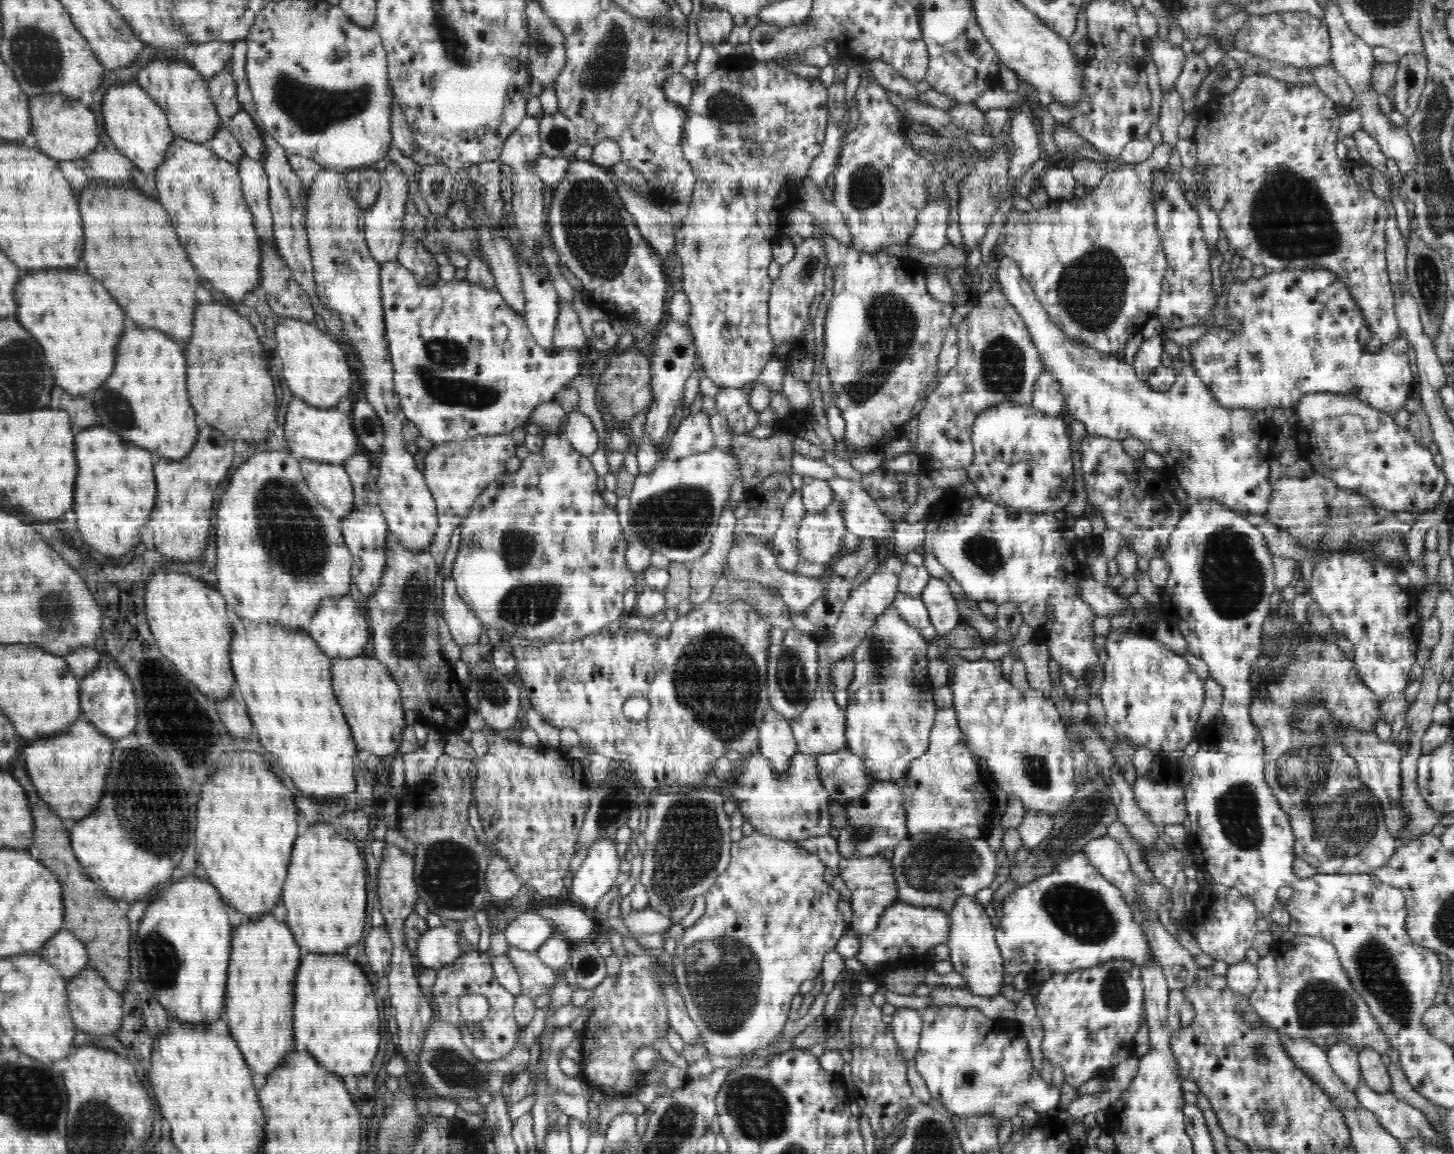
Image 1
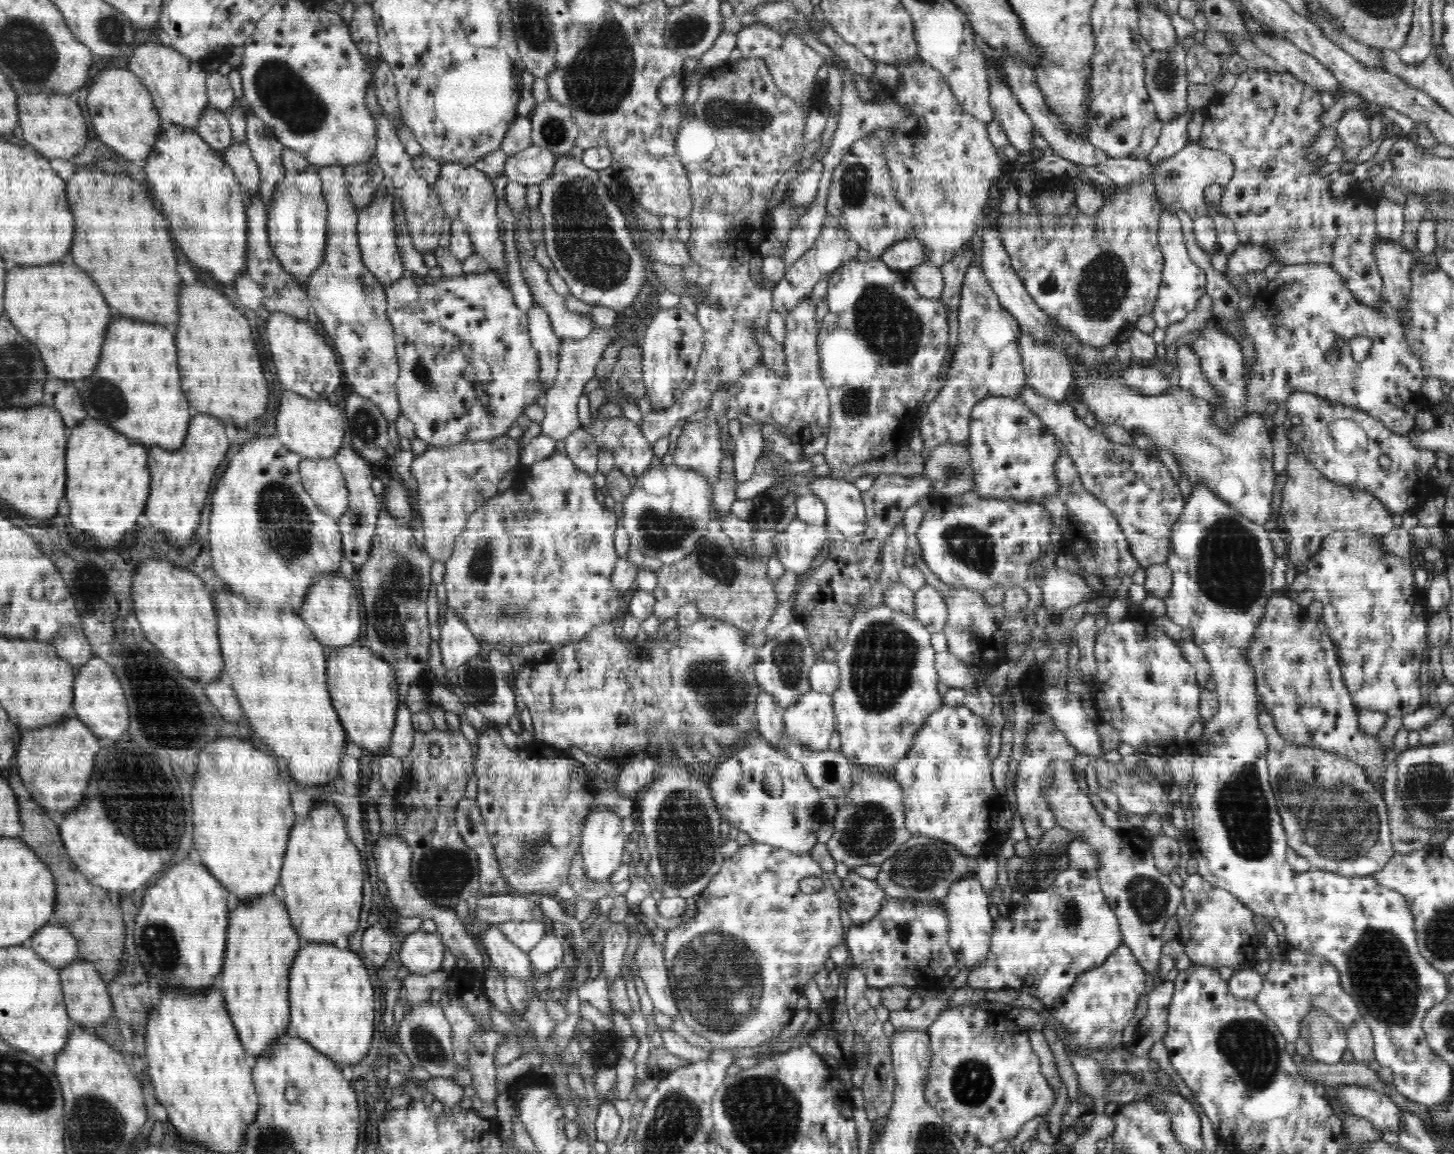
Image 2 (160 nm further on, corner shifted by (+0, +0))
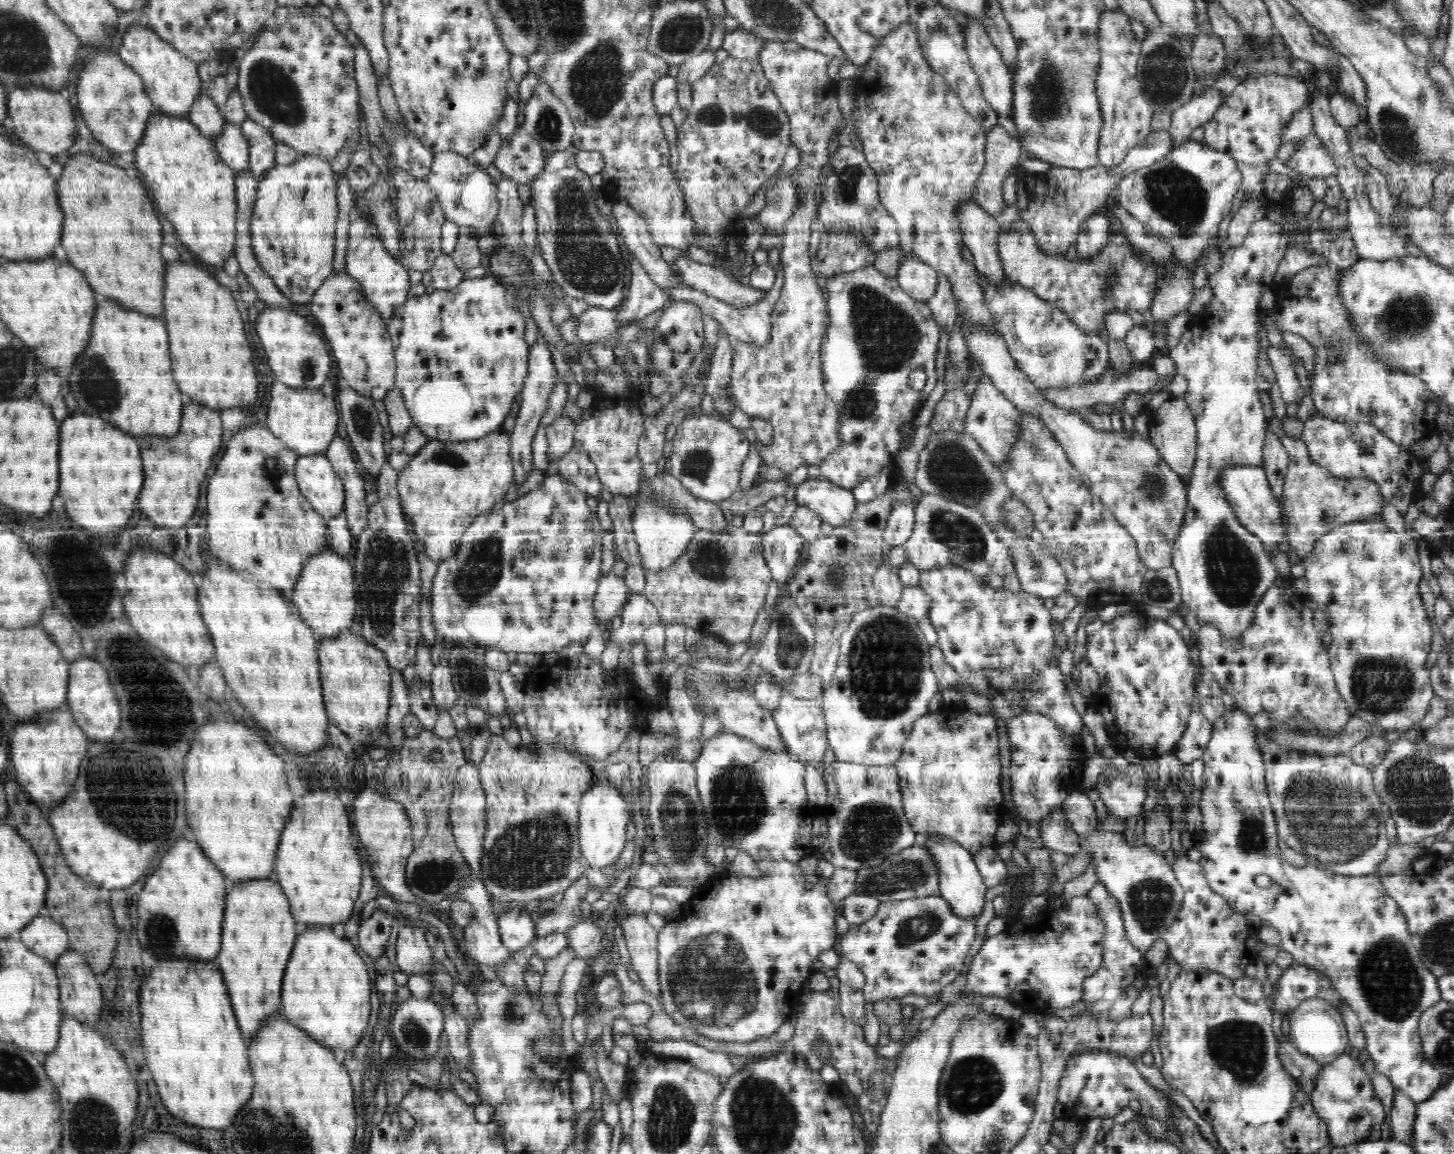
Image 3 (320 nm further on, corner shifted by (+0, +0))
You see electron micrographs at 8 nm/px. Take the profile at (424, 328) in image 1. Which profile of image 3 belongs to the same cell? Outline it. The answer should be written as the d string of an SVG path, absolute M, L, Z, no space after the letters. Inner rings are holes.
M490 274L463 278L456 288L450 290L434 290L430 294L420 295L413 299L406 298L406 302L394 310L392 322L389 323L388 332L394 345L394 358L396 361L395 387L400 390L405 398L405 405L410 413L414 426L417 426L429 439L442 442L462 442L482 438L492 431L502 430L502 424L508 414L514 411L514 398L521 394L524 381L527 377L527 358L529 357L528 345L524 339L525 318L518 309L514 294L508 290L506 284L499 281L498 277Z

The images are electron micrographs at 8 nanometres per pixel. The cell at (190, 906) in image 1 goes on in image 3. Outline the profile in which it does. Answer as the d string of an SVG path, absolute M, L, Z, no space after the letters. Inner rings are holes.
M186 838L178 840L172 848L166 850L164 858L160 859L160 868L152 872L143 884L138 902L137 935L143 951L149 951L156 961L174 960L174 958L196 958L196 960L212 960L218 956L225 909L226 884L224 875L216 865L204 856L196 842Z

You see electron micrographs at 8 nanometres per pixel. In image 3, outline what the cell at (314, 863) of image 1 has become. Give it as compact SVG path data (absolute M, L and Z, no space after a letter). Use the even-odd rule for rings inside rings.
M315 789L300 797L293 804L292 814L282 830L280 846L276 851L273 875L288 897L292 916L308 927L330 927L347 921L353 913L358 892L361 889L363 872L360 870L360 860L352 846L352 830L346 808L334 790Z

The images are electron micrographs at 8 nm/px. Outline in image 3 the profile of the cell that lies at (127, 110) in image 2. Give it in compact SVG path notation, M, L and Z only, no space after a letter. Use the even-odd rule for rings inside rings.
M94 54L85 58L76 86L80 113L97 141L117 153L132 152L140 144L153 107L140 75L118 55Z

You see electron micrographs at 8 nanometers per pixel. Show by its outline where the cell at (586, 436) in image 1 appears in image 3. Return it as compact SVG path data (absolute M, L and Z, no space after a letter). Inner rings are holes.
M573 446L568 454L564 454L558 461L558 473L562 479L568 479L574 487L584 492L586 497L597 497L603 488L595 464L579 446Z

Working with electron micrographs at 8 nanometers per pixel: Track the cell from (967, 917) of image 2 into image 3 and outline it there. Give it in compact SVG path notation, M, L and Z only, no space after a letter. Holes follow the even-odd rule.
M925 835L919 837L919 841L927 848L927 851L933 856L933 861L937 866L939 879L939 894L950 903L952 911L964 919L974 919L982 913L984 898L988 887L984 884L983 878L979 873L975 860L962 845L952 841L948 837L938 835Z

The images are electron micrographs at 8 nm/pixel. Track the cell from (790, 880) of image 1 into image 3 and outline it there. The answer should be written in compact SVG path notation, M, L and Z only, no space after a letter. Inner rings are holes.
M758 860L758 862L754 862L757 868L762 872L762 876L759 878L753 877L737 877L735 874L730 874L726 871L723 871L720 875L712 876L712 878L704 885L699 885L694 888L693 895L691 899L681 906L681 914L673 921L667 922L664 927L659 930L658 935L658 977L660 977L660 993L662 996L662 1004L663 1004L663 1013L670 1015L677 1024L680 1024L684 1027L689 1027L690 1029L694 1029L696 1033L701 1036L706 1036L711 1038L712 1040L726 1041L726 1042L752 1042L752 1040L758 1040L759 1038L770 1037L770 1035L774 1034L778 1028L788 1020L796 1015L796 1010L801 1003L804 989L808 987L809 979L811 978L814 970L812 968L813 962L818 961L820 958L820 954L823 953L824 950L831 950L837 948L840 935L836 933L836 908L828 895L826 895L825 885L821 885L822 876L819 876L817 873L815 874L802 874L800 872L799 866L797 862L788 862L787 860ZM809 882L812 886L809 889L804 887L804 884Z

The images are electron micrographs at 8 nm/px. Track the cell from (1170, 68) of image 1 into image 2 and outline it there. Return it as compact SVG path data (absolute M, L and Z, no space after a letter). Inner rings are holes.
M1143 1L1138 10L1139 35L1142 36L1148 45L1154 50L1172 50L1178 46L1178 38L1174 31L1172 22L1164 9L1156 8L1149 2Z

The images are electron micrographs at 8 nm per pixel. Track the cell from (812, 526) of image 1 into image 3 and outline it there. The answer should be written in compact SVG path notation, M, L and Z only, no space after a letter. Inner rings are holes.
M788 524L764 532L760 547L766 566L771 570L771 579L784 586L804 560L809 544Z

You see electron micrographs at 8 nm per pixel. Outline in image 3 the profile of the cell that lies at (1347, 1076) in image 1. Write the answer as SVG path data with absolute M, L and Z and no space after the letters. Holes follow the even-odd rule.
M1323 999L1304 1000L1289 1016L1289 1039L1298 1052L1311 1056L1316 1062L1326 1065L1340 1055L1349 1052L1349 1038L1342 1015Z

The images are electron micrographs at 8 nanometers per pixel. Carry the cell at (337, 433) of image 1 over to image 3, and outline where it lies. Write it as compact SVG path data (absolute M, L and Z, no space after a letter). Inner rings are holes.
M274 380L270 388L270 406L264 425L267 426L288 448L299 456L324 454L337 435L340 422L334 396L325 396L321 389L295 389Z

